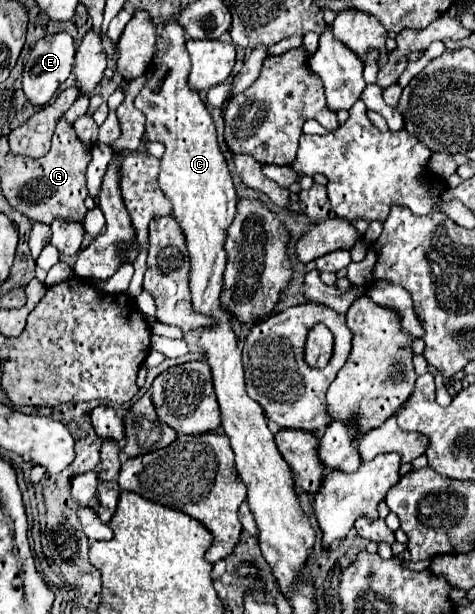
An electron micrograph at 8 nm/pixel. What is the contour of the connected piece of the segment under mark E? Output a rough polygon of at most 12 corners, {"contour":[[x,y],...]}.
{"contour":[[45,36],[27,56],[23,92],[43,106],[71,74],[75,42]]}

